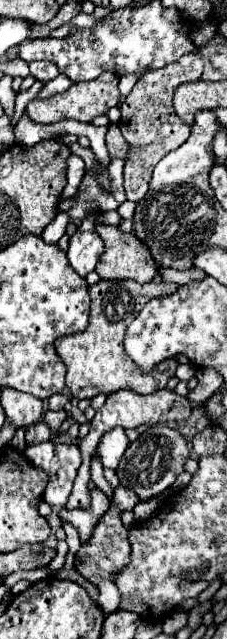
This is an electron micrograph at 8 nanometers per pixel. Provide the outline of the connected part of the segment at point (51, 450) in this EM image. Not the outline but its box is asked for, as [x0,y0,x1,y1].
[25,441,81,509]

